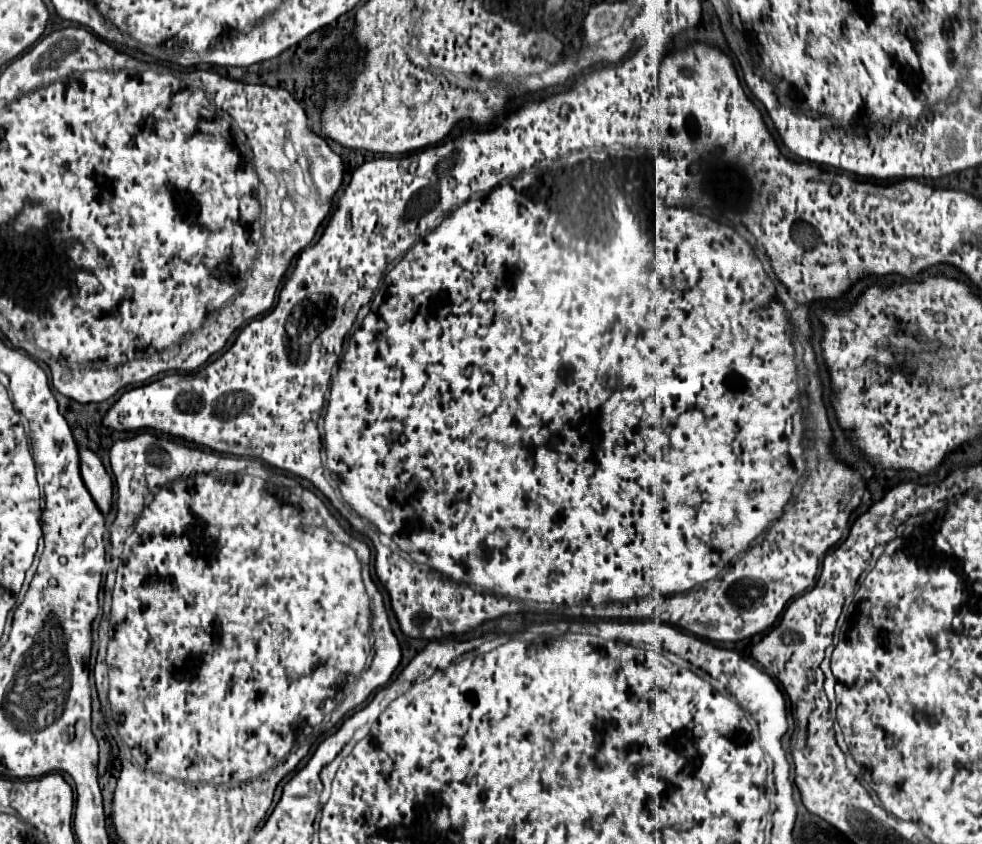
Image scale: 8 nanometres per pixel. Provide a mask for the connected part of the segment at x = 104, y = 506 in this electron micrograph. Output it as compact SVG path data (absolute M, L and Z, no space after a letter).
M79 448L79 456L81 456L81 476L83 482L89 490L89 494L93 496L95 504L99 506L101 514L109 514L111 510L111 500L113 500L113 482L111 476L107 474L107 470L103 468L101 460L97 458L97 454L93 454L87 448Z

